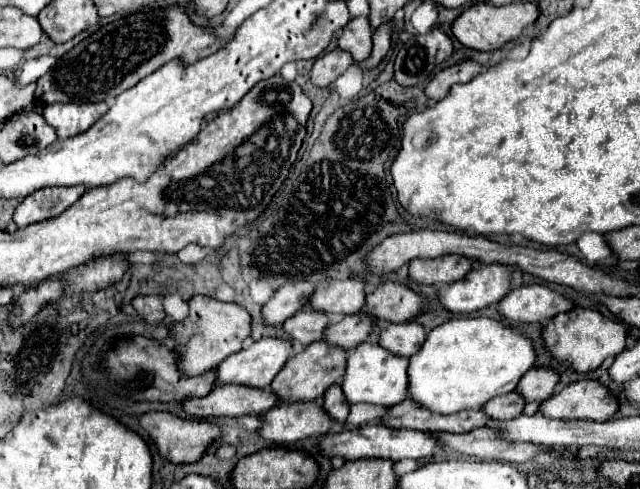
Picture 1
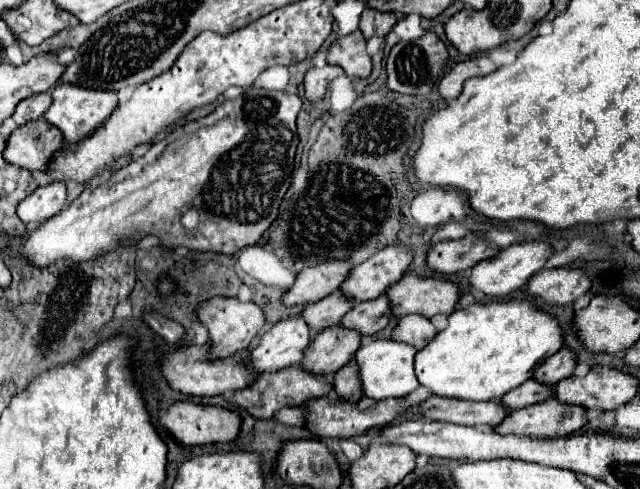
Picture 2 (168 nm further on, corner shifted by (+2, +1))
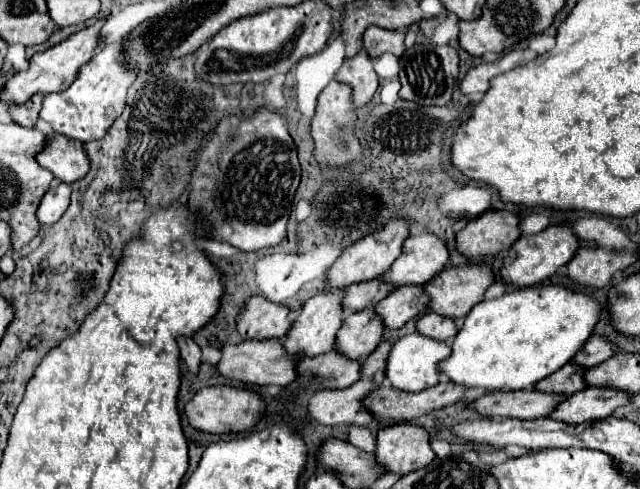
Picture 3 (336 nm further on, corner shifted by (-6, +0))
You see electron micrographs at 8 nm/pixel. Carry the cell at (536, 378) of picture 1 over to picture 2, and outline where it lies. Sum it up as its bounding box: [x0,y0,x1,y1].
[534,348,576,386]

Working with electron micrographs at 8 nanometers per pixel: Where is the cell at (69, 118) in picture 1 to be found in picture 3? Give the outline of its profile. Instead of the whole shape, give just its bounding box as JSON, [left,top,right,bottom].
[40,41,136,143]

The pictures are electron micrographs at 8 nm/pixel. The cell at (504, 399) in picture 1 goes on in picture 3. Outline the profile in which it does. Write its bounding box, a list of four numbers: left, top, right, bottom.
[536,363,586,397]

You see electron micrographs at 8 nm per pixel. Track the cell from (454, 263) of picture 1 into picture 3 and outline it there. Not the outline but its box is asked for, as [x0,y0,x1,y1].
[456,211,520,259]

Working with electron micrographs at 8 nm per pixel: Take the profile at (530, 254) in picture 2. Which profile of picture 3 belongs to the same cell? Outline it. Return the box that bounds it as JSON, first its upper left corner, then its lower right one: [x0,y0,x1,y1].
[500,225,578,287]

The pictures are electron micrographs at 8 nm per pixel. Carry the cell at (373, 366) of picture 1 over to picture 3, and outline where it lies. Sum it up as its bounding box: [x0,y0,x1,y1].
[386,333,450,393]

